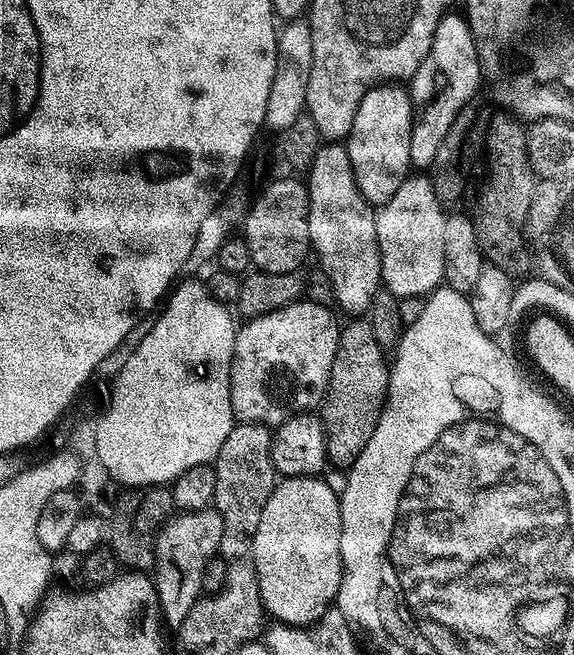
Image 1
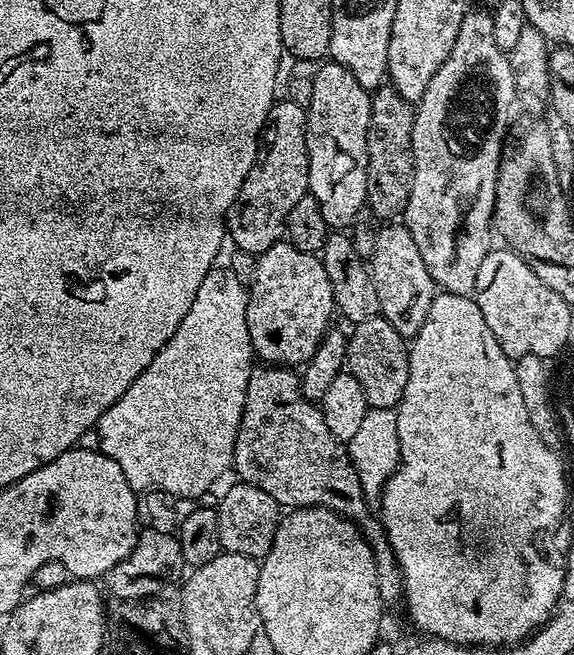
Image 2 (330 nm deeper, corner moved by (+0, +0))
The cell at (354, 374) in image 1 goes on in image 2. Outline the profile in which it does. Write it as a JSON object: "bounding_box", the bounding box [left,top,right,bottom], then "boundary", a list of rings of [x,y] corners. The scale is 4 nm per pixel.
{"bounding_box":[347,315,410,409],"boundary":[[[381,315],[366,318],[348,332],[347,371],[362,382],[369,408],[395,409],[400,403],[408,381],[408,354],[410,348],[405,337],[390,326]]]}

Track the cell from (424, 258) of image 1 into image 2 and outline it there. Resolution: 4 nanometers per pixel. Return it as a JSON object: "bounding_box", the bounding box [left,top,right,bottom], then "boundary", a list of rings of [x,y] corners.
{"bounding_box":[402,11,518,296],"boundary":[[[465,11],[464,21],[458,30],[458,38],[454,38],[454,50],[450,50],[450,58],[442,62],[438,68],[438,74],[430,80],[430,86],[426,86],[426,94],[418,101],[414,108],[412,118],[412,153],[414,154],[414,182],[410,186],[410,198],[406,202],[406,210],[402,217],[404,227],[410,230],[410,238],[418,245],[418,251],[422,254],[422,262],[426,262],[426,270],[430,270],[430,278],[434,278],[437,289],[453,292],[459,296],[475,293],[478,282],[478,266],[482,266],[482,258],[492,251],[494,247],[494,225],[492,223],[492,211],[496,201],[496,175],[500,169],[502,149],[505,147],[504,127],[508,124],[508,111],[512,103],[517,103],[518,97],[514,86],[514,70],[510,70],[508,53],[501,50],[498,42],[494,42],[494,22],[491,11],[472,12]]]}

